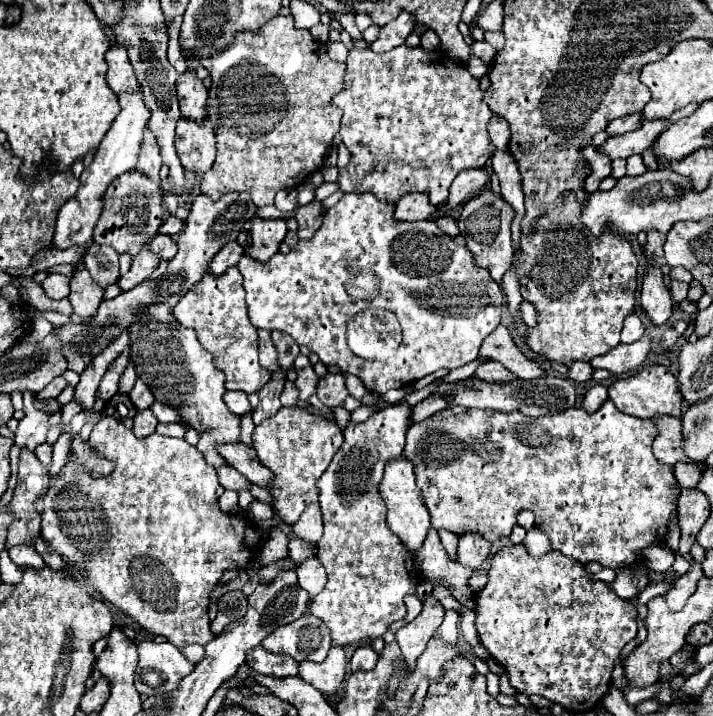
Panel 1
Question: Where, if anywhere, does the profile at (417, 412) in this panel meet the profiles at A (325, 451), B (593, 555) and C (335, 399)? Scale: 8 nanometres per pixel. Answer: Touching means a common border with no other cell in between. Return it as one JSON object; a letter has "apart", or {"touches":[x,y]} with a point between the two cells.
{"A":"apart","B":{"touches":[430,416]},"C":"apart"}

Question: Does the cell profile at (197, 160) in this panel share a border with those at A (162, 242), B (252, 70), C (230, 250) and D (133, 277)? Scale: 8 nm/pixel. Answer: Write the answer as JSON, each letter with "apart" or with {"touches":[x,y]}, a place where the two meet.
{"A":"apart","B":{"touches":[215,146]},"C":"apart","D":"apart"}

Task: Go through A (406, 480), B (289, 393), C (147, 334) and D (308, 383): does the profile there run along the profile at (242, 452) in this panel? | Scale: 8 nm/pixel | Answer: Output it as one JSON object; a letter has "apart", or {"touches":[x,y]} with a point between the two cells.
{"A":"apart","B":"apart","C":{"touches":[222,455]},"D":"apart"}

